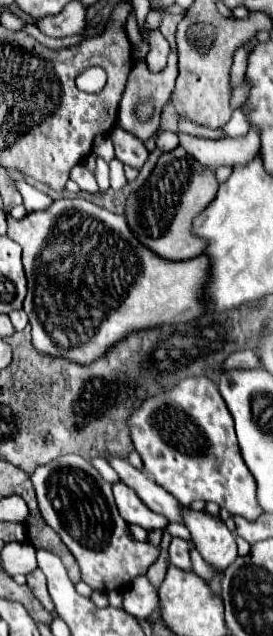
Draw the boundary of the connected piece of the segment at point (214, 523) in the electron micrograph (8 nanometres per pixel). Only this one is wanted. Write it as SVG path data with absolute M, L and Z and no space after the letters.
M187 509L187 513L183 513L183 523L191 531L193 547L211 567L225 571L235 561L235 537L219 517L213 517L205 511Z

